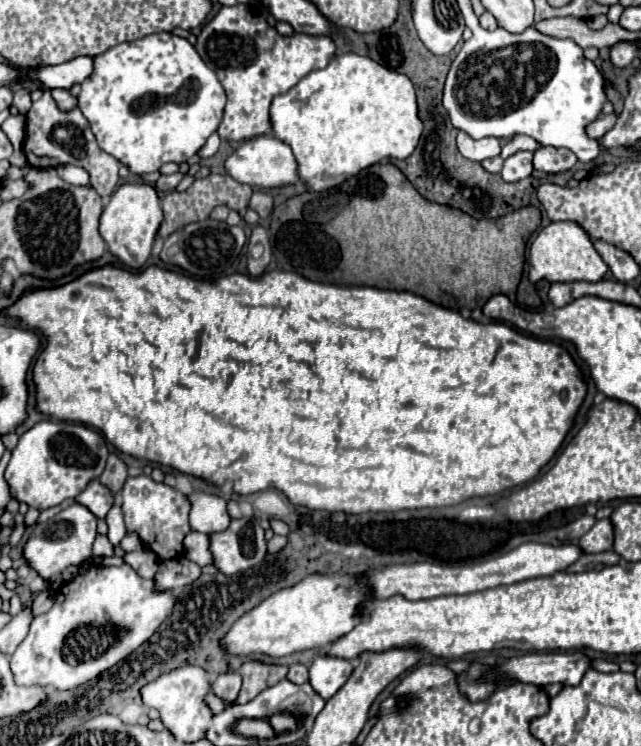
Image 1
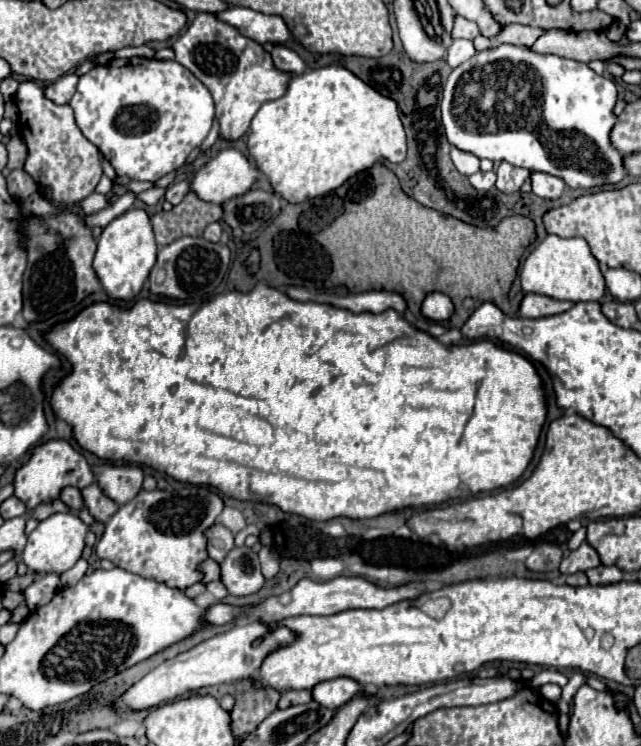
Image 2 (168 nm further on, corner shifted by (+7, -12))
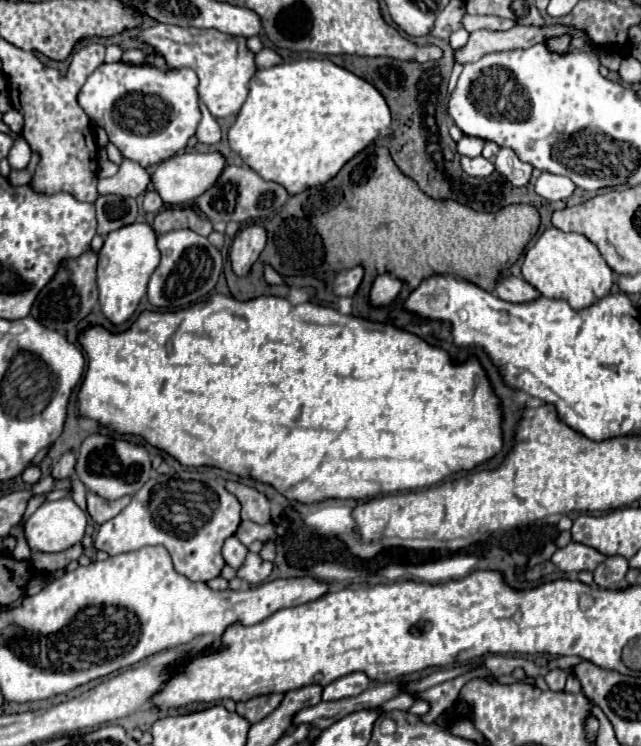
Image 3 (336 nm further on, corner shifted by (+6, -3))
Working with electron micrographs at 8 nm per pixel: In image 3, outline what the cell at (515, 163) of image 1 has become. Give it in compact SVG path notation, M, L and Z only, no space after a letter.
M508 147L498 151L494 165L496 165L496 171L502 173L516 187L524 187L530 181L530 175L532 175L532 169L534 169L530 163L520 161L518 155Z

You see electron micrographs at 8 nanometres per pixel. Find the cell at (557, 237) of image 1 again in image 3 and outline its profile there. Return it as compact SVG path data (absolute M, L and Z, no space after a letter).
M556 227L546 229L538 241L526 251L521 274L544 297L564 299L572 309L580 311L606 297L614 285L614 271L606 265L600 251L584 235L564 233Z

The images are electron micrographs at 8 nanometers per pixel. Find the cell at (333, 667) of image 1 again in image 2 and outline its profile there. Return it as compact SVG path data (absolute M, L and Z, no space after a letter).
M333 678L333 680L325 680L313 686L311 694L313 700L325 708L339 708L343 706L347 700L351 700L355 694L363 692L359 684L355 684L355 680L351 678Z

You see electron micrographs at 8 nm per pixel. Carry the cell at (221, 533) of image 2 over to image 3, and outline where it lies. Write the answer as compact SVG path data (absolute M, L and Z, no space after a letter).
M236 535L232 539L228 539L228 543L224 543L224 559L236 571L242 567L244 559L246 559L246 553L248 553L248 549L238 541Z

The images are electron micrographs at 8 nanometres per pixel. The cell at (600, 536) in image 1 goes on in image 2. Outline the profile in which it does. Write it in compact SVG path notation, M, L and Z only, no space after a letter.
M583 542L567 558L563 558L559 570L563 574L575 574L575 572L583 572L583 570L589 570L589 568L597 568L599 564L601 564L601 560L599 560L597 550L591 544Z

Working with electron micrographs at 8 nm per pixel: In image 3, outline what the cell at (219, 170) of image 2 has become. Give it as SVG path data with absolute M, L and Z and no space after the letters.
M176 153L174 157L154 165L150 169L150 183L152 189L160 195L160 199L164 203L170 205L180 205L180 203L188 203L192 201L196 195L202 195L208 187L212 187L212 183L216 183L216 175L220 175L220 171L224 169L226 161L220 153Z

